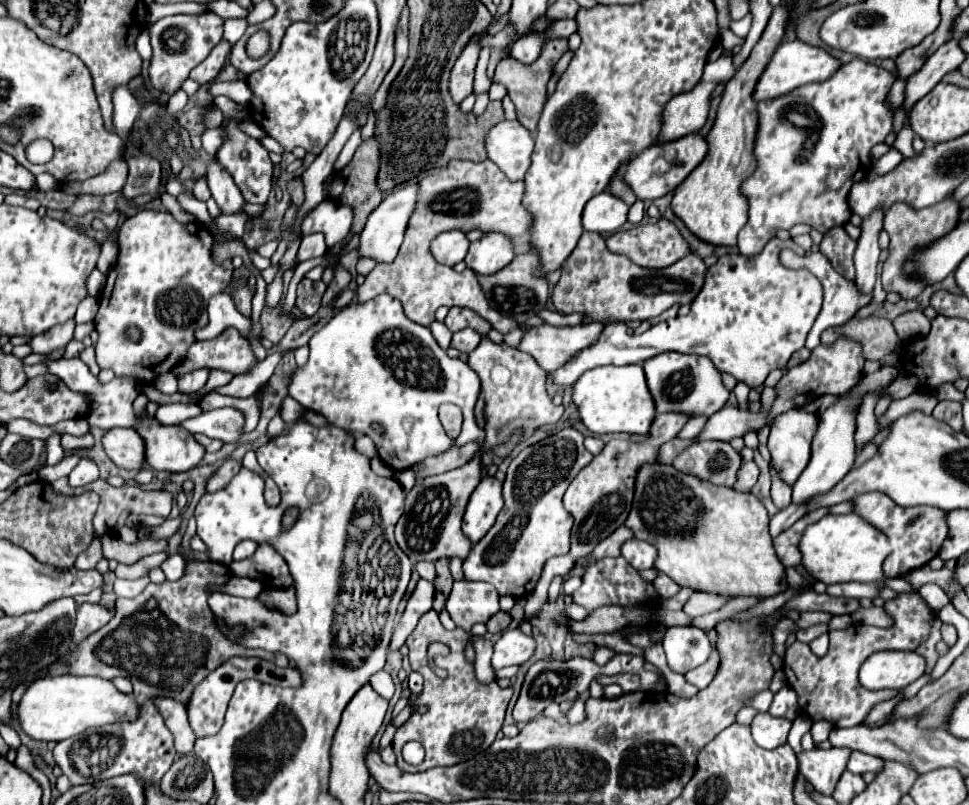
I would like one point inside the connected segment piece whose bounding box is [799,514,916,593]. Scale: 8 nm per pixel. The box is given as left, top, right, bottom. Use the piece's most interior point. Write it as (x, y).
(836, 549)

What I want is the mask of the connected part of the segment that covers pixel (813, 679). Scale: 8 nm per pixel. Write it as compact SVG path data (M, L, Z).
M899 594L895 600L889 600L885 604L885 610L895 618L895 624L891 628L877 628L877 626L865 626L865 624L853 624L847 630L831 630L829 632L829 652L823 658L817 658L807 644L793 642L789 652L789 662L785 654L783 672L787 676L789 686L797 692L797 704L799 708L805 708L805 714L817 722L827 720L835 728L845 726L857 726L865 720L867 712L883 700L895 698L897 690L867 690L859 684L857 672L861 664L879 650L915 650L921 642L929 636L929 624L931 624L931 610L925 604L925 600L917 594Z

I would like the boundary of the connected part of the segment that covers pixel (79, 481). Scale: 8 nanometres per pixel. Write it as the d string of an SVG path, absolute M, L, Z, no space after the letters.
M83 458L83 460L79 460L79 464L71 470L71 474L67 478L69 478L69 486L79 488L79 486L87 486L87 484L95 482L99 478L99 470L97 470L95 462L91 462L89 458Z

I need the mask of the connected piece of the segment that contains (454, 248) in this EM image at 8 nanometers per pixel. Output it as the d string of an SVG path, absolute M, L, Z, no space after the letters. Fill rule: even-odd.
M461 230L441 232L431 240L431 254L439 264L453 266L465 258L469 244L471 242L465 238Z

